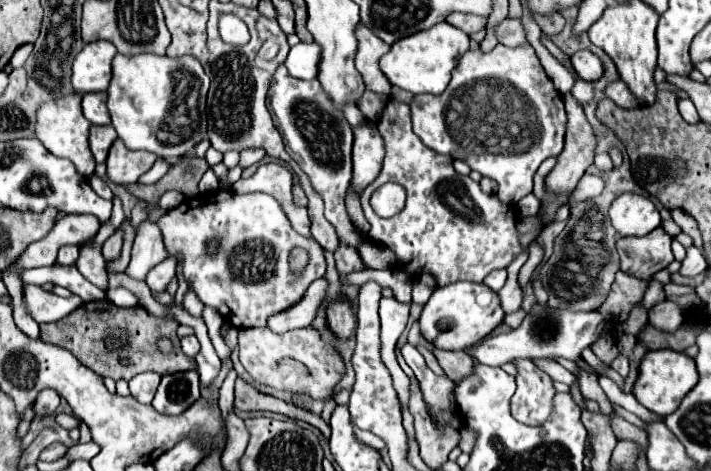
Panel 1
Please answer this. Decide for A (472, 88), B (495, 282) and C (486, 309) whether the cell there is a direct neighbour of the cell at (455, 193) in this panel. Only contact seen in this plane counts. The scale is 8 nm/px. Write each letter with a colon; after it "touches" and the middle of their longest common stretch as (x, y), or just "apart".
A: touches (422, 140)
B: touches (493, 271)
C: touches (461, 280)

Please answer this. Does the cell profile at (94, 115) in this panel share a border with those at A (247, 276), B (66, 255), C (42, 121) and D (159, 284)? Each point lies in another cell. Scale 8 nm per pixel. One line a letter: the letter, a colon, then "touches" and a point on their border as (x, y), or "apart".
A: apart
B: apart
C: touches (83, 113)
D: apart

